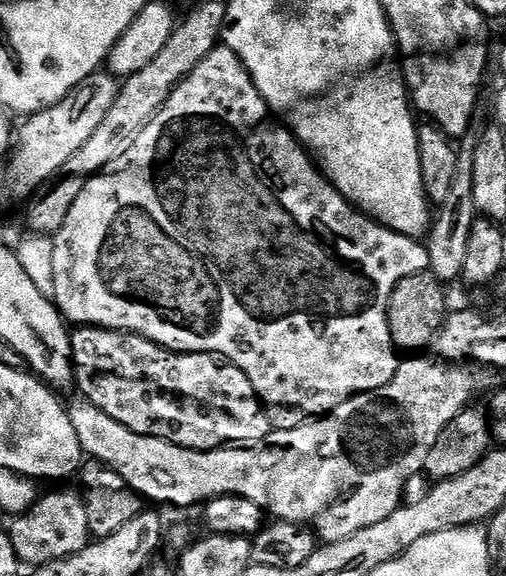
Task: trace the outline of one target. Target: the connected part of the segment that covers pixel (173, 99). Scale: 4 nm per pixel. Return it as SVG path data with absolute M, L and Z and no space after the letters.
M226 46L214 48L209 54L209 58L201 61L197 66L197 70L190 72L171 91L171 97L167 99L165 106L157 114L157 118L153 118L153 122L149 122L149 126L145 126L145 130L141 130L141 138L137 138L137 142L133 142L131 149L125 150L125 154L121 154L121 158L117 158L117 162L113 162L109 170L93 176L87 181L83 192L77 194L77 202L73 202L73 206L69 210L69 218L65 218L65 222L61 225L59 231L54 233L53 239L55 241L55 249L49 253L49 260L51 260L51 284L55 287L53 303L63 315L64 321L70 322L75 326L111 328L114 332L134 332L135 335L144 336L146 340L151 340L154 344L161 345L162 348L168 348L171 352L205 352L216 358L222 358L229 364L237 365L245 374L245 378L249 378L249 382L253 382L253 390L259 396L263 407L266 408L267 417L271 419L272 429L275 430L295 428L299 424L307 423L309 420L326 416L328 412L332 412L334 408L341 406L346 400L352 400L354 396L360 396L362 392L377 390L394 378L401 363L401 356L396 349L395 343L391 341L391 331L387 321L389 298L393 294L395 287L402 280L429 269L429 254L427 253L426 243L410 236L397 234L393 229L387 228L383 224L376 224L371 217L363 215L362 212L356 210L352 204L343 199L342 194L319 171L307 149L291 135L286 127L277 123L276 117L264 102L263 95L259 93L257 86L252 82L251 75L245 70L245 66L237 58L237 54L233 54L233 50L229 50Z

